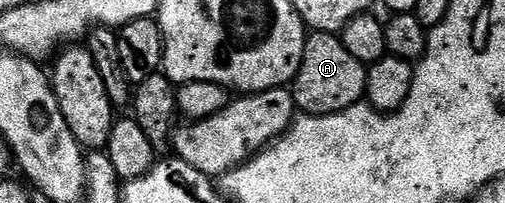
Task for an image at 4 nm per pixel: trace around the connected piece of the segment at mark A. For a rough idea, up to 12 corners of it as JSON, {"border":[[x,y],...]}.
{"border":[[311,32],[292,82],[312,117],[365,98],[367,66],[341,36]]}

